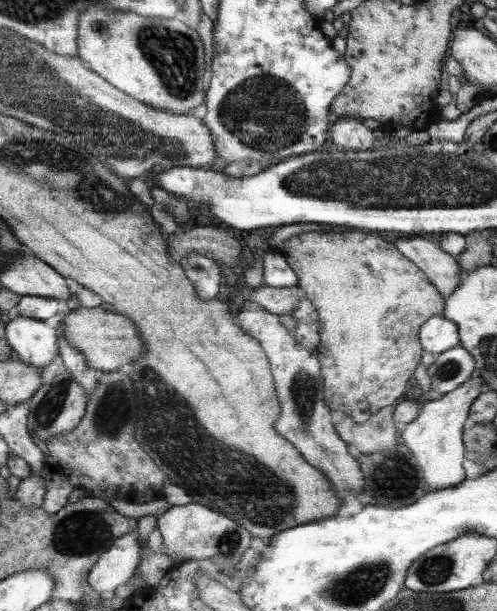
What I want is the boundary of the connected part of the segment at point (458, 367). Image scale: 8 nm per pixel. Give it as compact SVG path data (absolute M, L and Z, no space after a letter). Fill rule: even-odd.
M462 346L452 347L436 355L435 358L436 361L427 372L431 389L442 396L462 386L475 373L477 362Z

